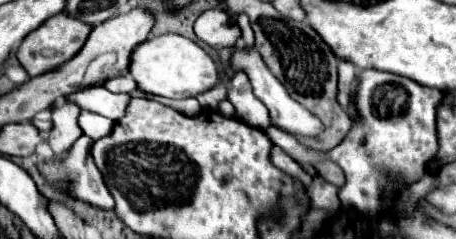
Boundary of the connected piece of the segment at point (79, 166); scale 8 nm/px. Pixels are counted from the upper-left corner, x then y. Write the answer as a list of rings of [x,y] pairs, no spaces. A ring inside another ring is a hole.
[[[83,134],[73,144],[73,148],[67,152],[67,156],[63,160],[41,164],[39,170],[43,172],[43,176],[49,182],[59,184],[61,190],[69,190],[75,198],[79,198],[83,202],[89,202],[89,204],[93,204],[97,208],[111,210],[115,206],[115,200],[111,200],[111,192],[107,192],[107,184],[103,184],[103,174],[99,172],[99,168],[95,168],[95,160],[91,160],[91,144],[93,144],[93,140]]]

